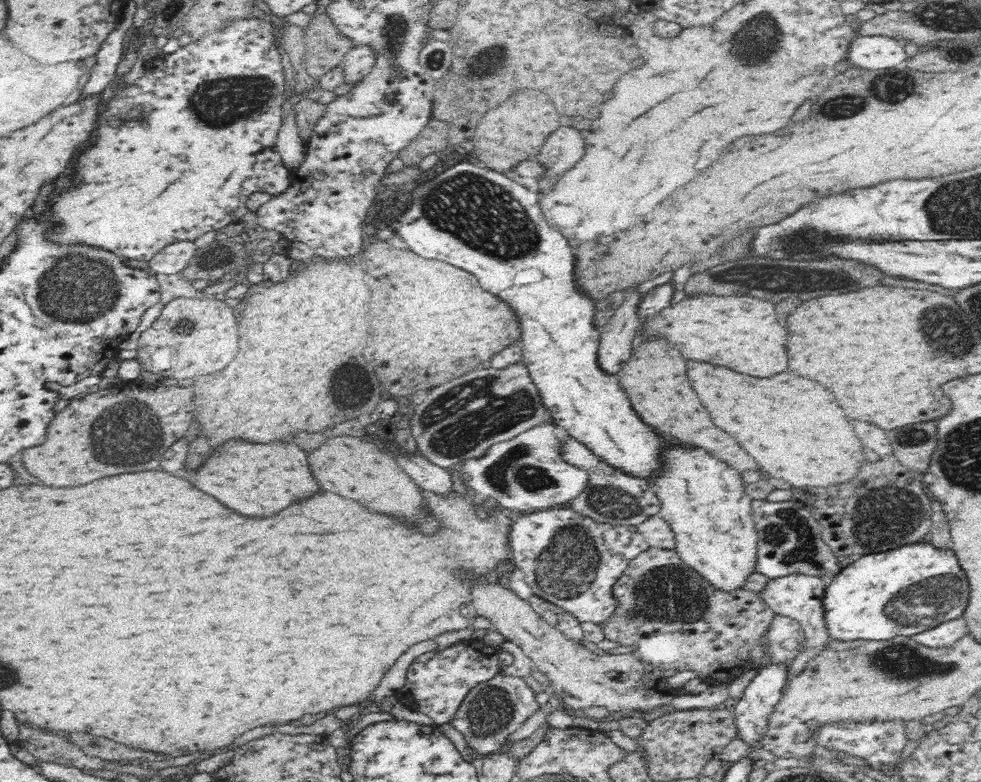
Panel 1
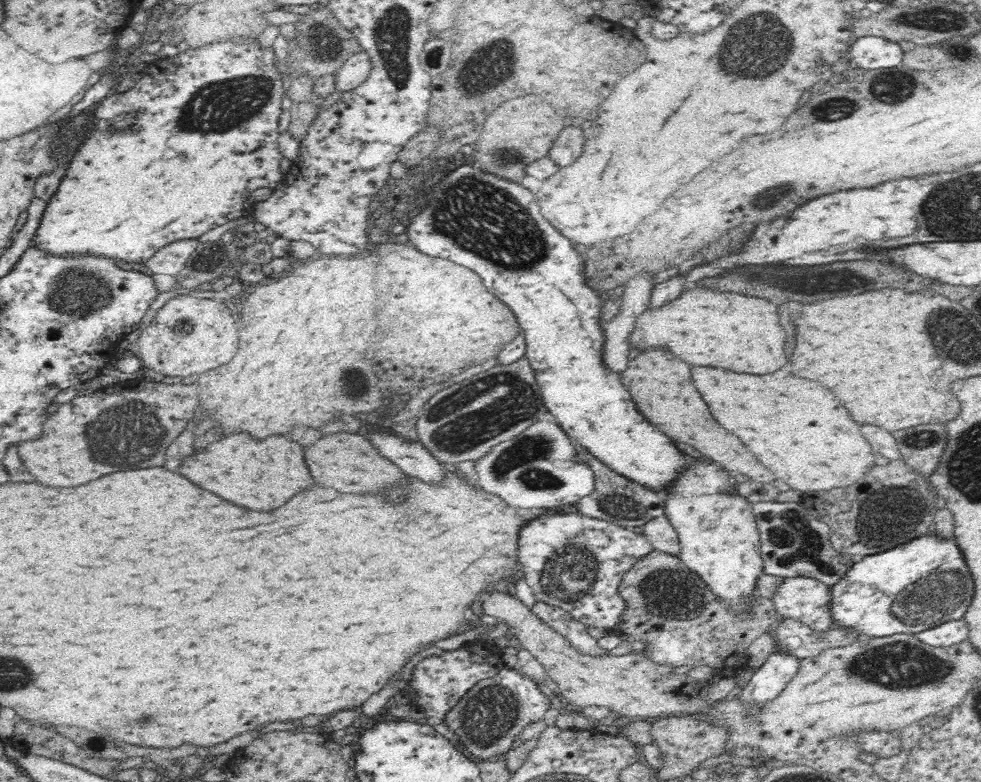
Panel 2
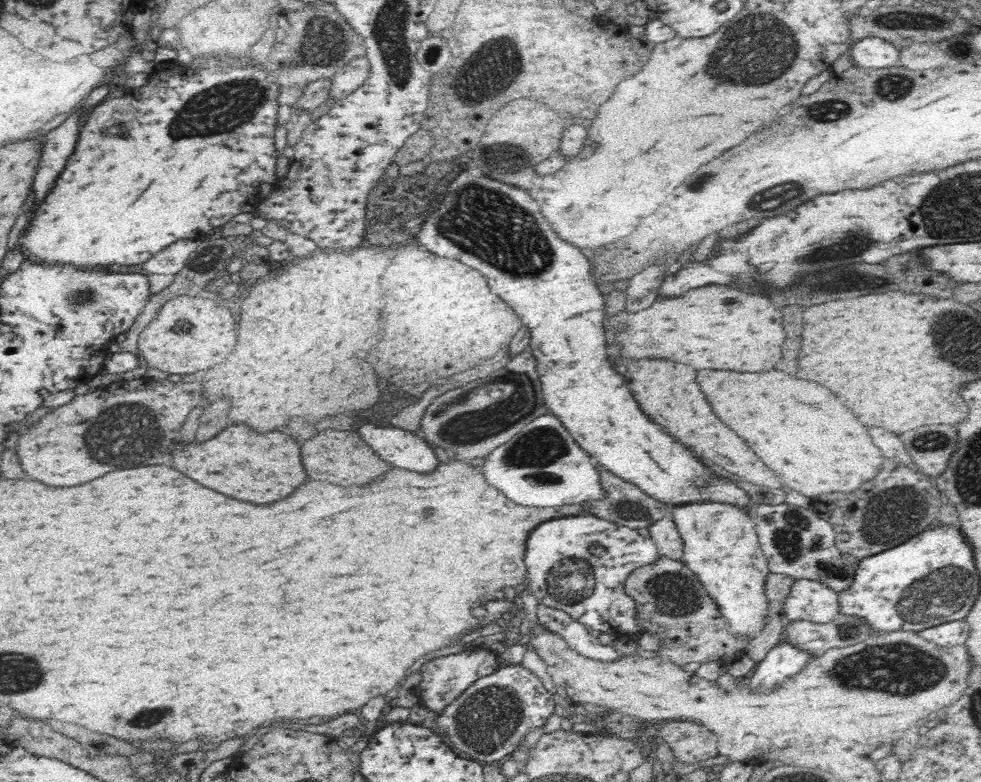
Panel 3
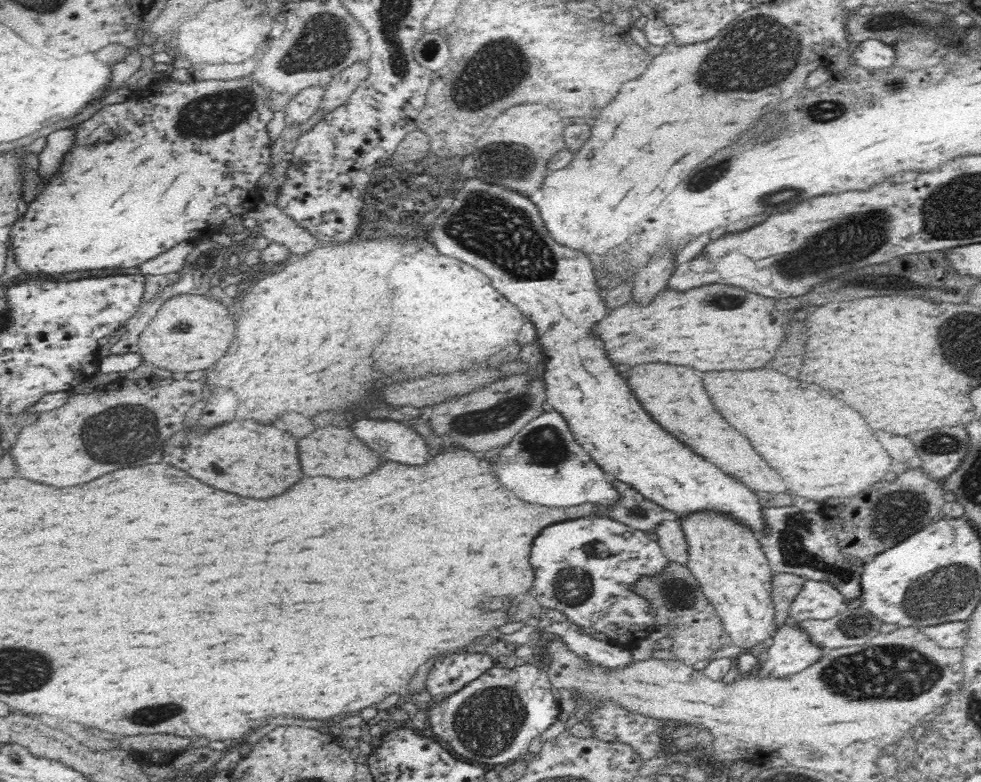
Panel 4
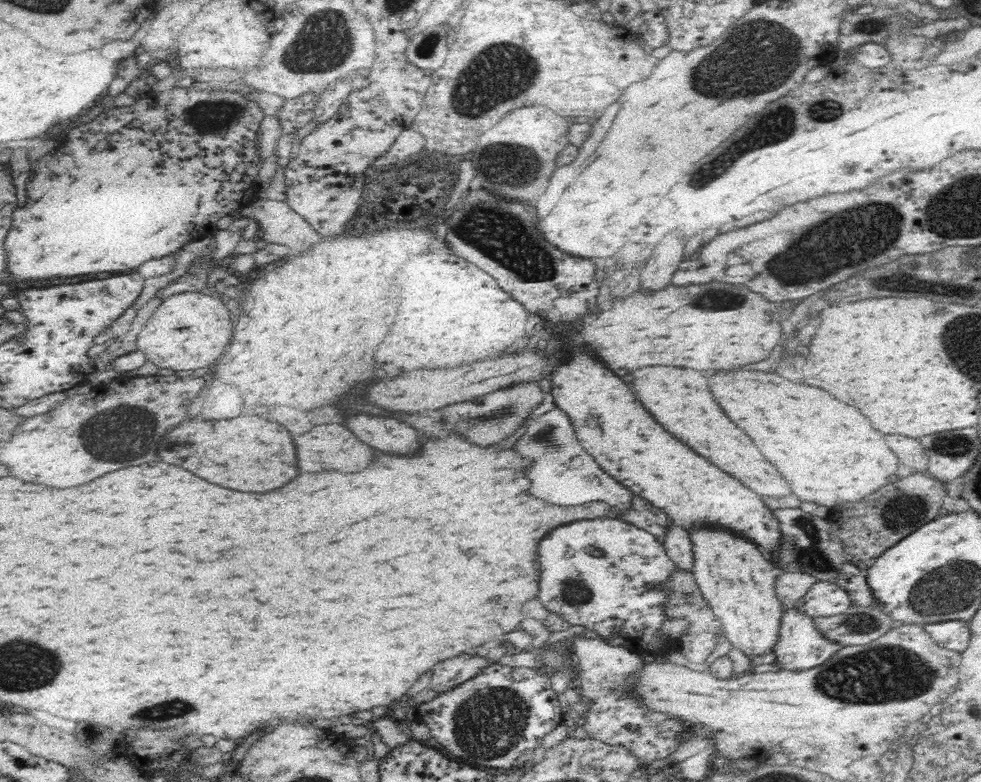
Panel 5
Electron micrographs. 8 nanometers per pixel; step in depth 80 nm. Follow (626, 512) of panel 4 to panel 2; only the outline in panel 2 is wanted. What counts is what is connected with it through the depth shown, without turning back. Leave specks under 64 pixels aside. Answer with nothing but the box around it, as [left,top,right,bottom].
[574,450,666,527]

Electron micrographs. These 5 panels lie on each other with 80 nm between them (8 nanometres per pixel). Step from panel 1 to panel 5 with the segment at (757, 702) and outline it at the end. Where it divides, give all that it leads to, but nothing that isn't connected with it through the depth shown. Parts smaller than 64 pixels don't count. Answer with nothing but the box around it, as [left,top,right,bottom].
[766,605,843,671]

